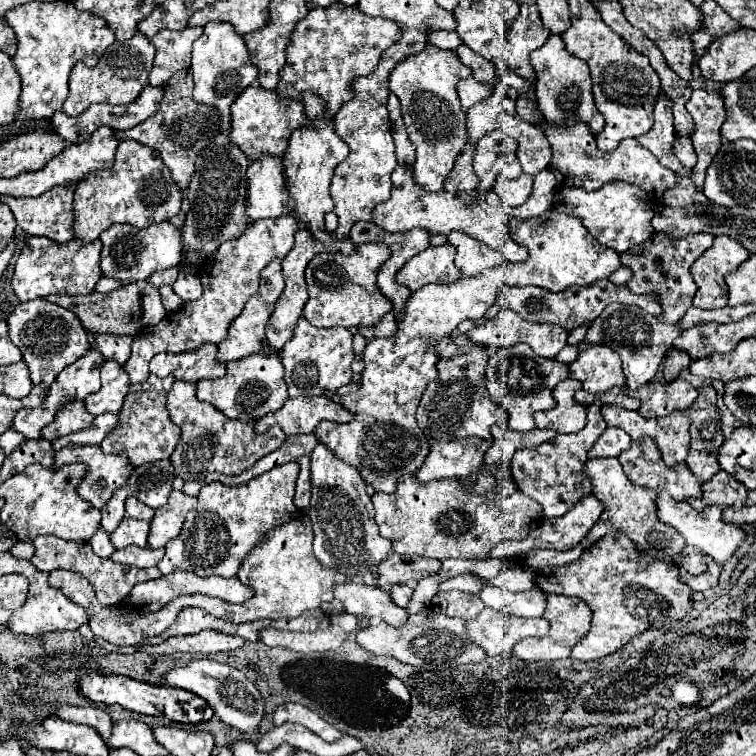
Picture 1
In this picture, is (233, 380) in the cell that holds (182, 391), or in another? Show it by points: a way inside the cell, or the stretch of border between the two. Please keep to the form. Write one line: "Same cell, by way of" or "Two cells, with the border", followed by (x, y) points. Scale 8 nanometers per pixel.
Two cells, with the border (197, 382), (196, 397), (200, 401), (211, 403), (218, 411), (221, 411), (230, 419), (239, 419), (241, 422), (257, 422)

